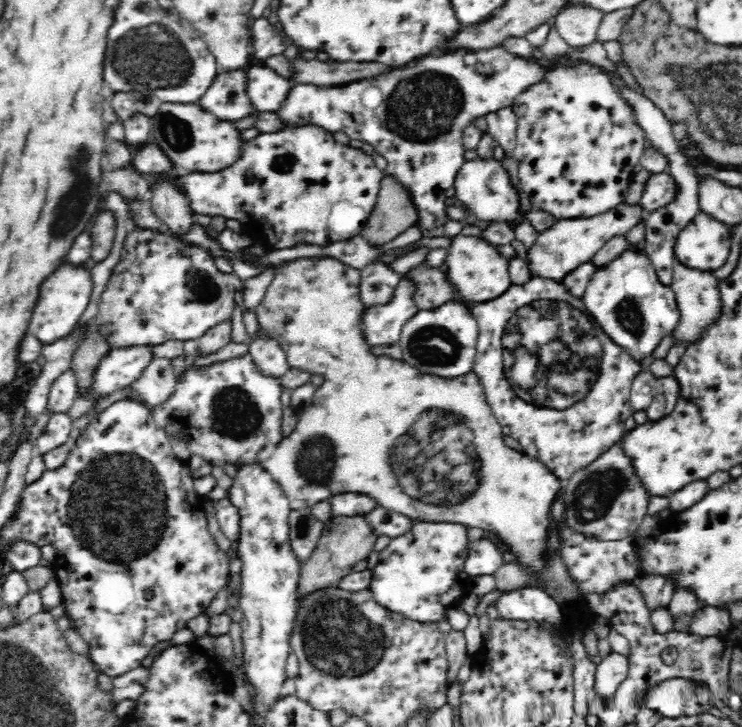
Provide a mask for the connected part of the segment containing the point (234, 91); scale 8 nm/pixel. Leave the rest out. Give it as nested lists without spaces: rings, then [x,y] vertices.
[[[229,70],[217,76],[214,86],[207,90],[206,98],[201,98],[199,105],[223,121],[242,121],[246,116],[252,116],[256,110],[246,92],[248,72]]]

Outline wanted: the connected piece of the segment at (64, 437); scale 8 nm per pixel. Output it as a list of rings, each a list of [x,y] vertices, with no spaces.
[[[67,412],[51,413],[44,431],[36,438],[35,453],[43,455],[62,444],[69,443],[70,426],[72,419]]]

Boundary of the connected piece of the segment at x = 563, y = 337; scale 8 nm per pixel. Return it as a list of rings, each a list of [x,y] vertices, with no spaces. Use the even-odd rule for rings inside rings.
[[[531,277],[525,284],[512,284],[498,298],[480,302],[480,304],[476,302],[476,304],[470,304],[468,308],[479,326],[477,355],[473,371],[480,379],[485,397],[501,426],[503,435],[518,440],[522,453],[542,462],[546,468],[550,469],[550,473],[564,484],[577,470],[585,469],[613,444],[620,442],[626,434],[624,422],[636,412],[630,400],[633,380],[644,369],[642,369],[640,359],[634,360],[633,355],[624,346],[618,346],[618,343],[614,342],[597,322],[586,316],[583,298],[570,295],[568,289],[559,281]],[[510,343],[524,345],[526,348],[521,347],[517,350],[516,357],[506,350],[510,349]]]

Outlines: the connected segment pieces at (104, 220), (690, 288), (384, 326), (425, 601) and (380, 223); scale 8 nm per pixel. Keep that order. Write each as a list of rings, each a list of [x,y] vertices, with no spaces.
[[[104,209],[95,216],[93,224],[89,230],[93,240],[91,257],[98,263],[110,256],[110,249],[114,244],[114,232],[117,229],[117,218],[113,212]]]
[[[677,260],[674,265],[671,290],[675,293],[681,314],[679,325],[672,331],[672,334],[675,342],[683,342],[687,346],[699,338],[703,328],[710,326],[721,312],[719,279],[713,271],[687,267]]]
[[[404,274],[393,293],[392,301],[365,308],[360,318],[362,337],[373,346],[399,345],[403,326],[414,316],[419,307],[414,301],[416,283]]]
[[[416,521],[412,530],[394,537],[390,544],[379,552],[379,563],[373,572],[370,590],[378,604],[388,610],[403,614],[404,617],[418,622],[443,620],[447,612],[458,606],[465,597],[464,586],[470,586],[470,577],[464,574],[464,562],[468,554],[467,526],[451,522]]]
[[[390,176],[382,180],[378,200],[360,236],[372,246],[394,240],[416,224],[409,193]]]

